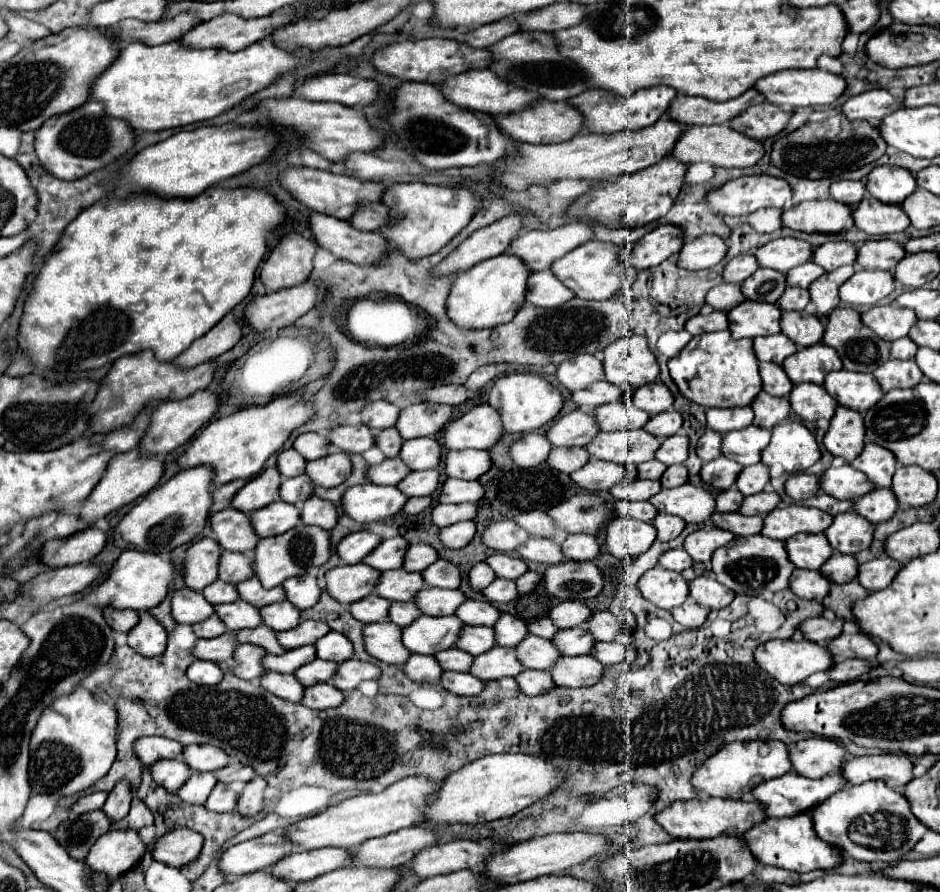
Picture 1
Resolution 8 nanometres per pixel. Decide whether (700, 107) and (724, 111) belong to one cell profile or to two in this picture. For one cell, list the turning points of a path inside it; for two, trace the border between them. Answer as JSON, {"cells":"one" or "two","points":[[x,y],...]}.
{"cells":"one","points":[[712,109]]}

